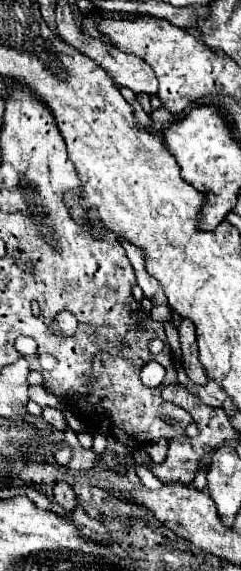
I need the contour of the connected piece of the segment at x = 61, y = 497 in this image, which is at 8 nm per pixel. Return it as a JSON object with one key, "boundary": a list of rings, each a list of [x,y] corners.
{"boundary":[[[55,483],[55,487],[53,487],[53,497],[55,497],[55,501],[61,505],[61,507],[65,507],[65,509],[75,509],[77,507],[77,497],[75,497],[75,493],[73,493],[73,487],[71,485],[67,485],[67,483]]]}

